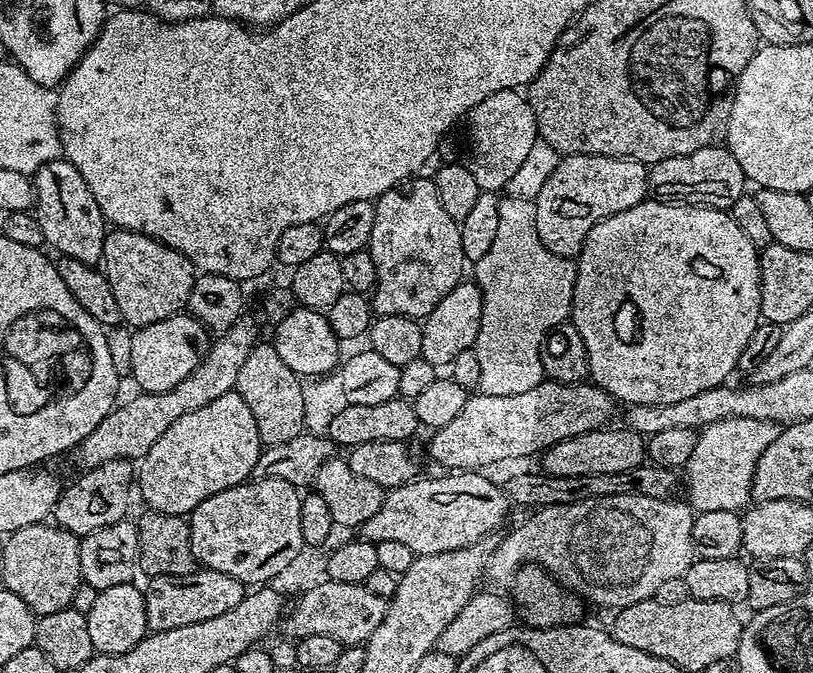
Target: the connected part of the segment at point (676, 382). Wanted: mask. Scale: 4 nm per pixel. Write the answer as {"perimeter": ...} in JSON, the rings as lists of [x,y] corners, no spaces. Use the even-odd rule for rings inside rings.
{"perimeter":[[[645,198],[638,206],[630,206],[630,210],[622,210],[602,222],[598,222],[584,239],[580,254],[575,261],[576,285],[572,295],[572,311],[570,322],[582,334],[586,342],[588,355],[588,375],[591,383],[607,392],[613,401],[624,400],[630,404],[673,404],[682,402],[682,398],[694,398],[694,394],[702,394],[702,390],[719,388],[733,371],[737,371],[742,350],[756,333],[762,323],[760,314],[760,252],[738,230],[738,222],[732,220],[727,211],[719,208],[702,208],[683,202],[661,202],[656,198]]]}

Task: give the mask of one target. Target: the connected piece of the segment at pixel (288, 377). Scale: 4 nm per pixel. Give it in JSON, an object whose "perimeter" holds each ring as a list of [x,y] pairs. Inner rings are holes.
{"perimeter":[[[257,343],[256,348],[250,350],[250,358],[246,358],[242,370],[238,370],[238,382],[234,390],[240,395],[242,402],[246,402],[246,406],[250,406],[250,414],[254,414],[254,426],[258,426],[261,445],[278,446],[282,442],[290,442],[290,438],[298,438],[301,432],[305,431],[304,411],[302,410],[304,384],[301,377],[297,376],[294,370],[290,370],[290,366],[286,366],[286,362],[282,362],[275,343],[264,343]]]}

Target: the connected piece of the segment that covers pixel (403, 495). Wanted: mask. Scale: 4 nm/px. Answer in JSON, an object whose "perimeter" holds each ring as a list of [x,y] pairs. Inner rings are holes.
{"perimeter":[[[456,470],[451,474],[440,474],[433,480],[417,478],[401,488],[391,489],[382,502],[378,514],[370,514],[358,532],[371,544],[378,542],[403,542],[417,556],[442,554],[443,551],[456,551],[460,547],[470,546],[479,540],[489,537],[499,526],[504,515],[510,509],[510,500],[505,489],[499,484],[488,482],[478,470]]]}

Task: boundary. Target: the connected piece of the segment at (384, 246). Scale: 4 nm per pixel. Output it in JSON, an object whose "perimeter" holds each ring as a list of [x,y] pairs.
{"perimeter":[[[409,179],[375,201],[374,230],[366,251],[374,258],[376,286],[370,299],[376,316],[426,317],[465,279],[459,223],[438,202],[435,179],[420,179]]]}

